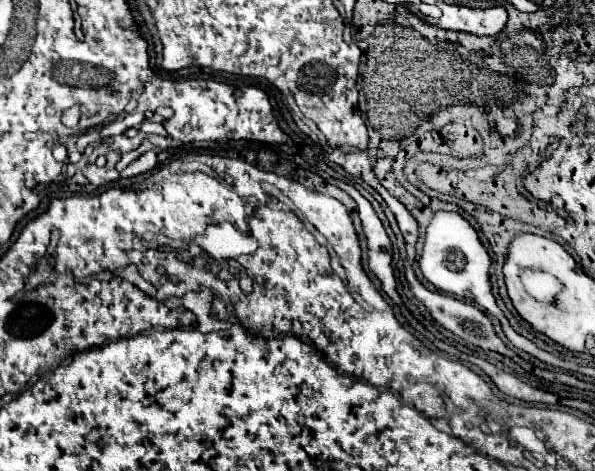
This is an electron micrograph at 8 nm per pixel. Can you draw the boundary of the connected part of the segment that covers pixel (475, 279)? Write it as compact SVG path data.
M436 212L432 222L426 228L426 242L424 242L424 250L422 250L422 258L420 258L420 270L426 276L428 282L432 282L438 290L448 292L448 294L456 294L460 298L470 300L472 304L476 304L480 310L496 316L502 324L502 330L506 334L506 338L520 350L532 354L534 358L562 368L564 362L544 350L540 350L536 344L532 344L528 338L524 338L522 334L518 334L516 330L512 330L512 326L508 324L506 316L502 314L502 310L496 306L496 300L492 296L492 286L490 286L490 256L486 252L486 248L482 246L476 230L472 228L472 224L462 218L456 212Z

